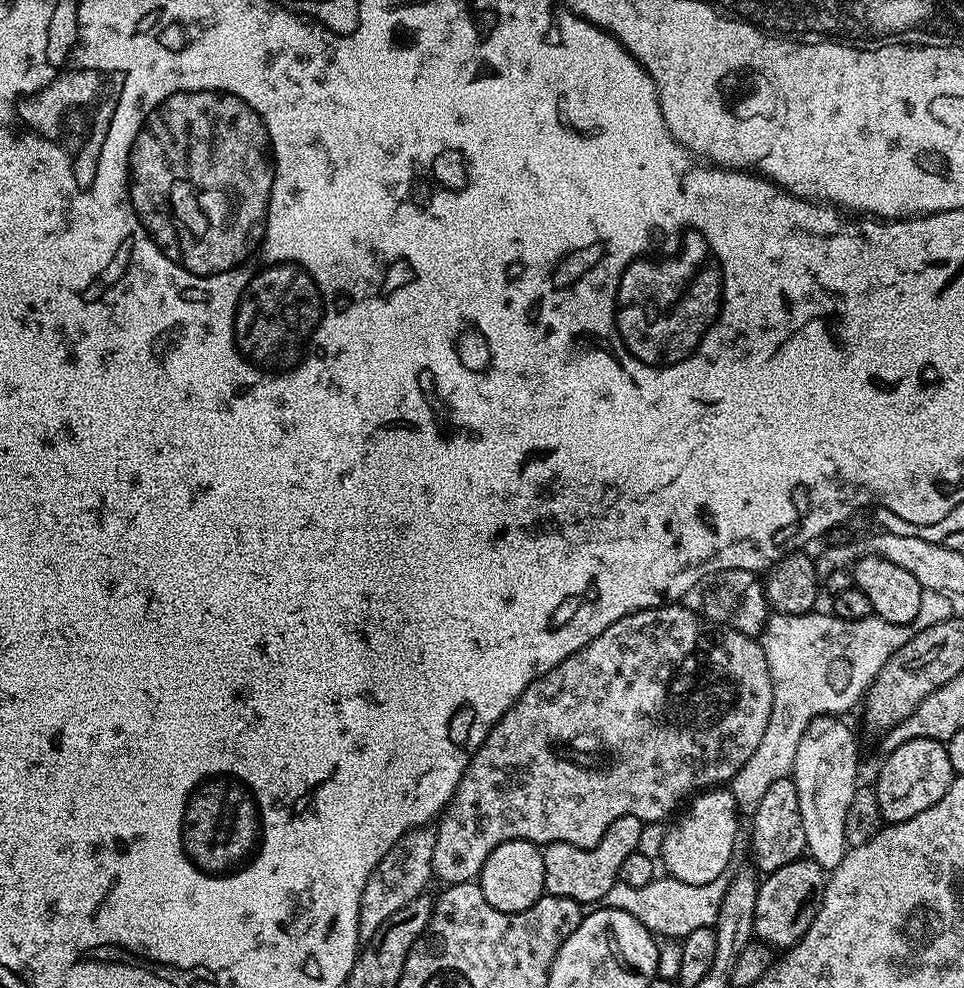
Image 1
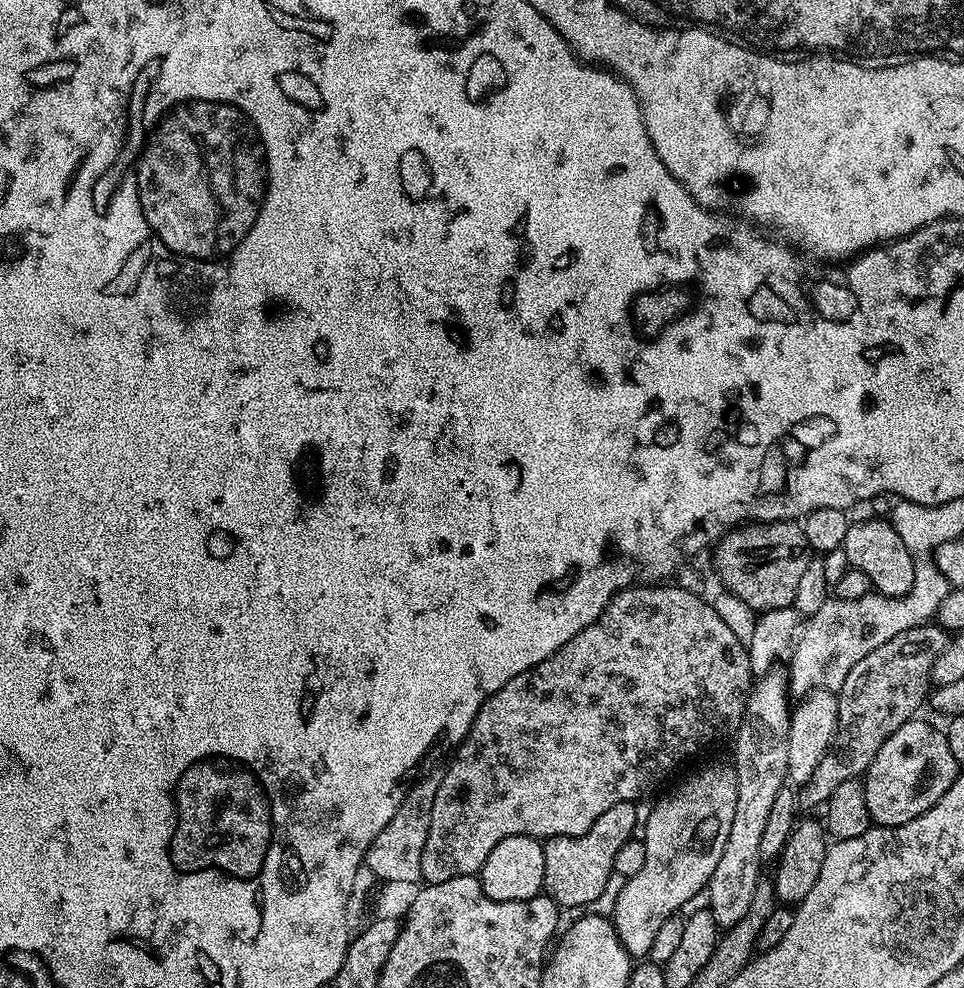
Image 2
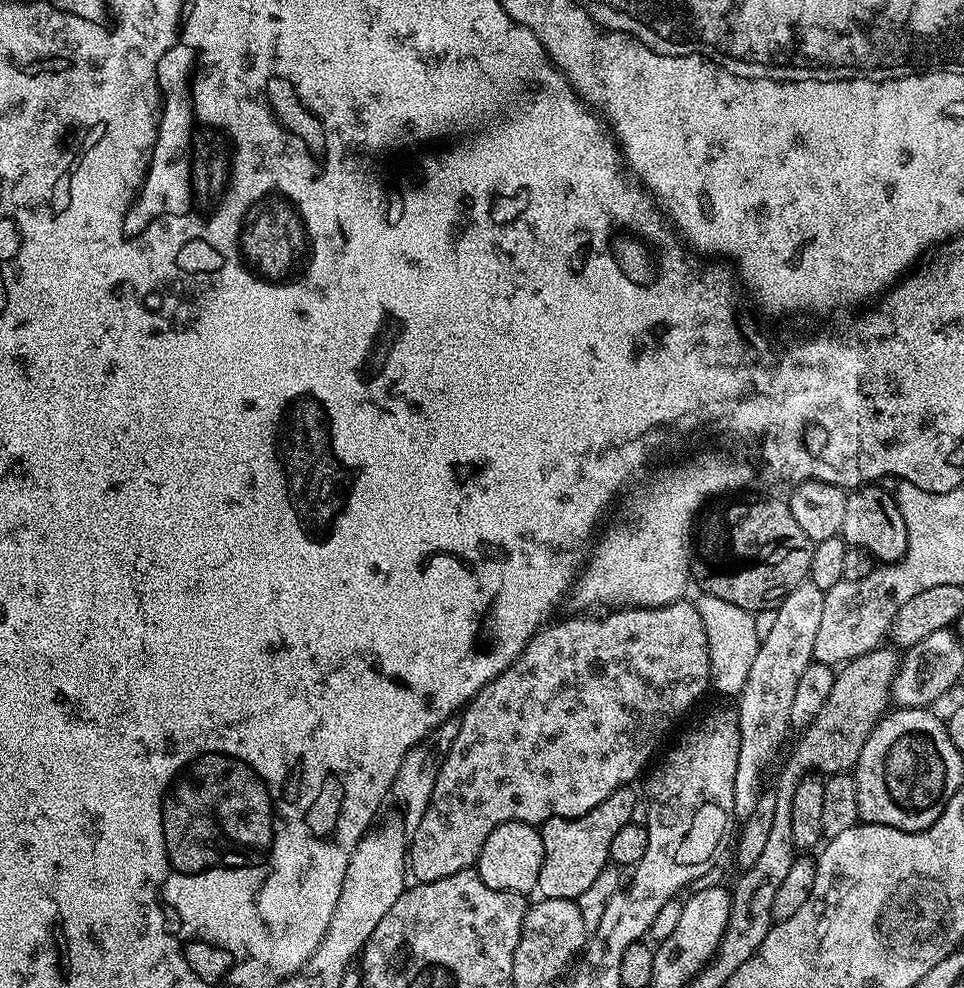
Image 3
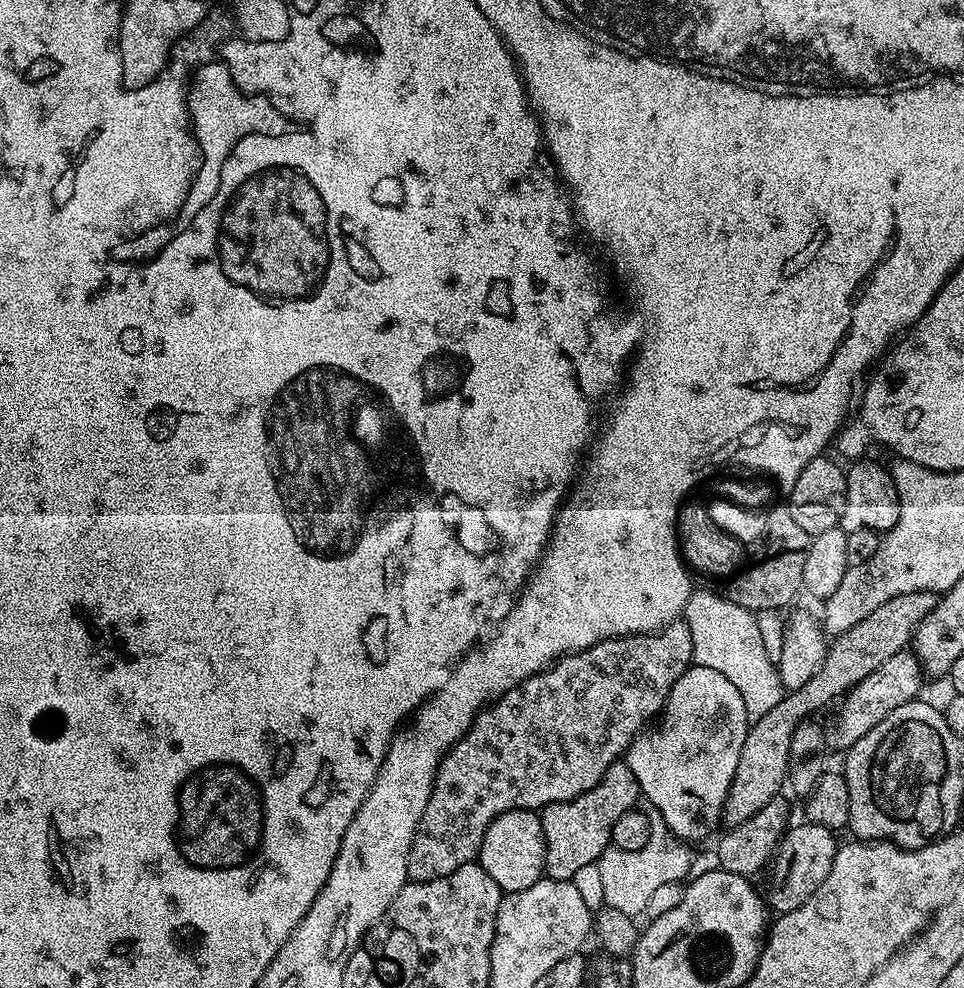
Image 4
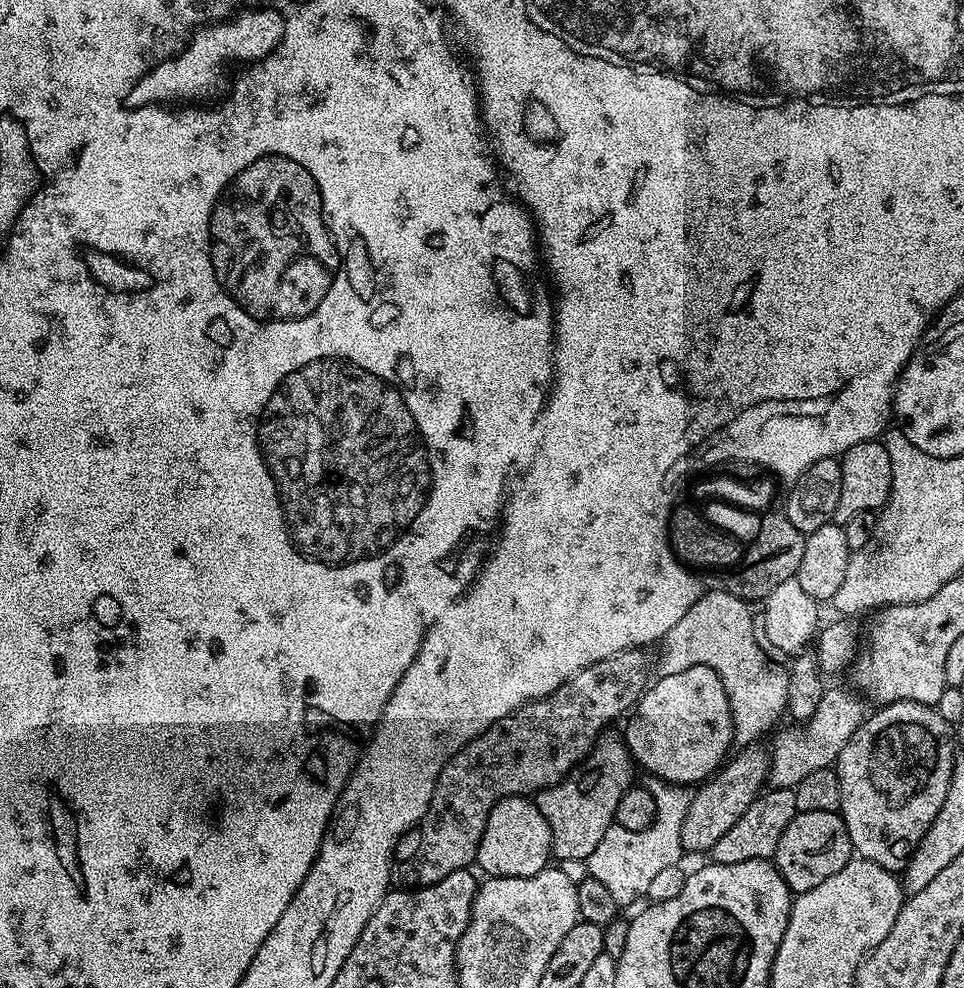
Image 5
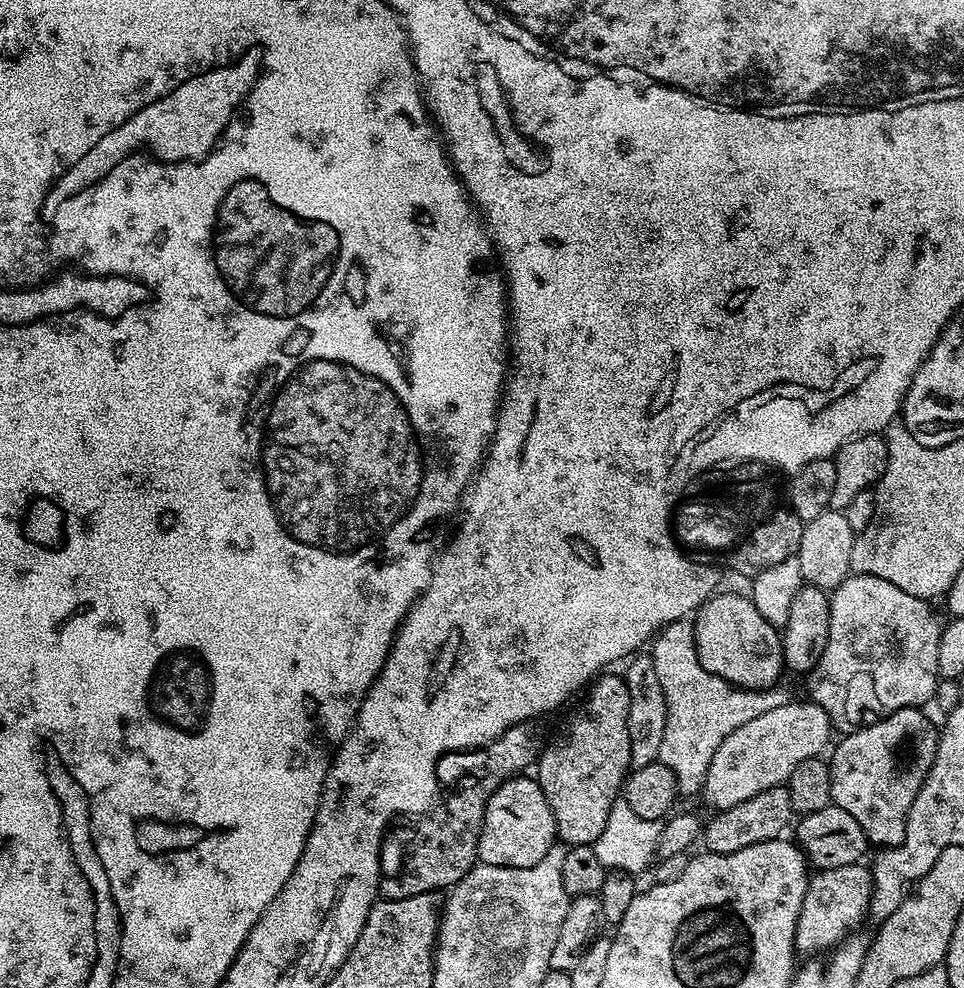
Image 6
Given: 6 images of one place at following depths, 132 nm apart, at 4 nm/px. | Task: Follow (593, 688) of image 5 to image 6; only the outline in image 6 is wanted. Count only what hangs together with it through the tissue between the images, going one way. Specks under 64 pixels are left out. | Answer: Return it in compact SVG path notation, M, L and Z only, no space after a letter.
M524 726L508 728L482 748L448 752L440 758L436 763L436 779L441 785L448 784L442 799L423 818L409 823L412 824L409 828L393 828L380 845L380 896L383 899L414 898L414 894L451 889L476 867L478 838L488 799L498 786L531 769L537 759L536 740L526 729Z

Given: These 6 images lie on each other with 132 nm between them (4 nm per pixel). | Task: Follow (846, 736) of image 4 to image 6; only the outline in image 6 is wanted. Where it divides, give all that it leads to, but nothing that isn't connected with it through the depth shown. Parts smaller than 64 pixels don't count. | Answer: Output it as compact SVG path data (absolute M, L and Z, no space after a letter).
M792 698L786 706L766 710L766 714L758 714L758 718L746 722L746 726L738 726L738 730L714 750L702 797L712 810L725 812L730 806L738 806L738 802L746 802L746 798L754 798L754 794L762 794L762 790L787 785L790 774L794 774L802 762L817 759L823 753L820 751L829 747L832 732L834 725L826 710L811 699Z

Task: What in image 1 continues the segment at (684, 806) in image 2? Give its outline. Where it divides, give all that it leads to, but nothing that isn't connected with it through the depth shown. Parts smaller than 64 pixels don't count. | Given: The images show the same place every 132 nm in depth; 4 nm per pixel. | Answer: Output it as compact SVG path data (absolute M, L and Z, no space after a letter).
M704 790L683 809L683 812L684 817L665 834L664 841L660 844L659 859L662 861L663 871L669 877L686 883L712 882L726 872L724 870L736 846L738 810L735 800L728 790Z

